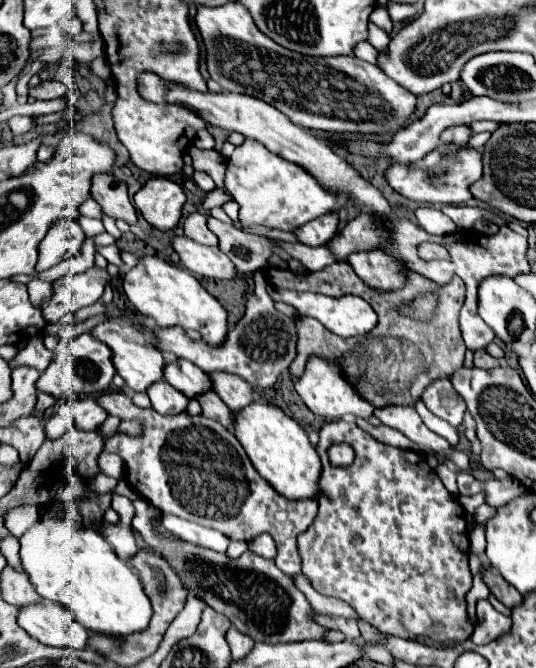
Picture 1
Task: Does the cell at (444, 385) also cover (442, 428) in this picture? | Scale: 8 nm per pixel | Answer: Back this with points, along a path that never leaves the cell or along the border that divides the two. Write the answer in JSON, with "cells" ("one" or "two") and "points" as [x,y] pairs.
{"cells":"two","points":[[421,398],[434,415],[450,423],[452,427],[457,428]]}

